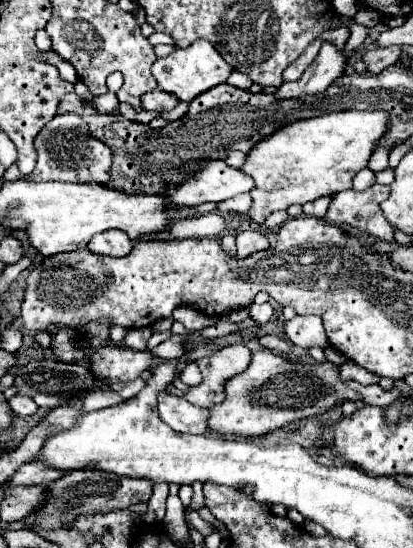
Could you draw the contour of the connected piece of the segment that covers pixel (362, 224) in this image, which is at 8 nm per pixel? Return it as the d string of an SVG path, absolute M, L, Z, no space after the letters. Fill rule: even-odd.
M375 184L363 192L345 190L337 192L329 204L325 220L339 226L347 224L363 230L379 240L395 240L395 228L381 214L379 204L389 196L389 186Z

